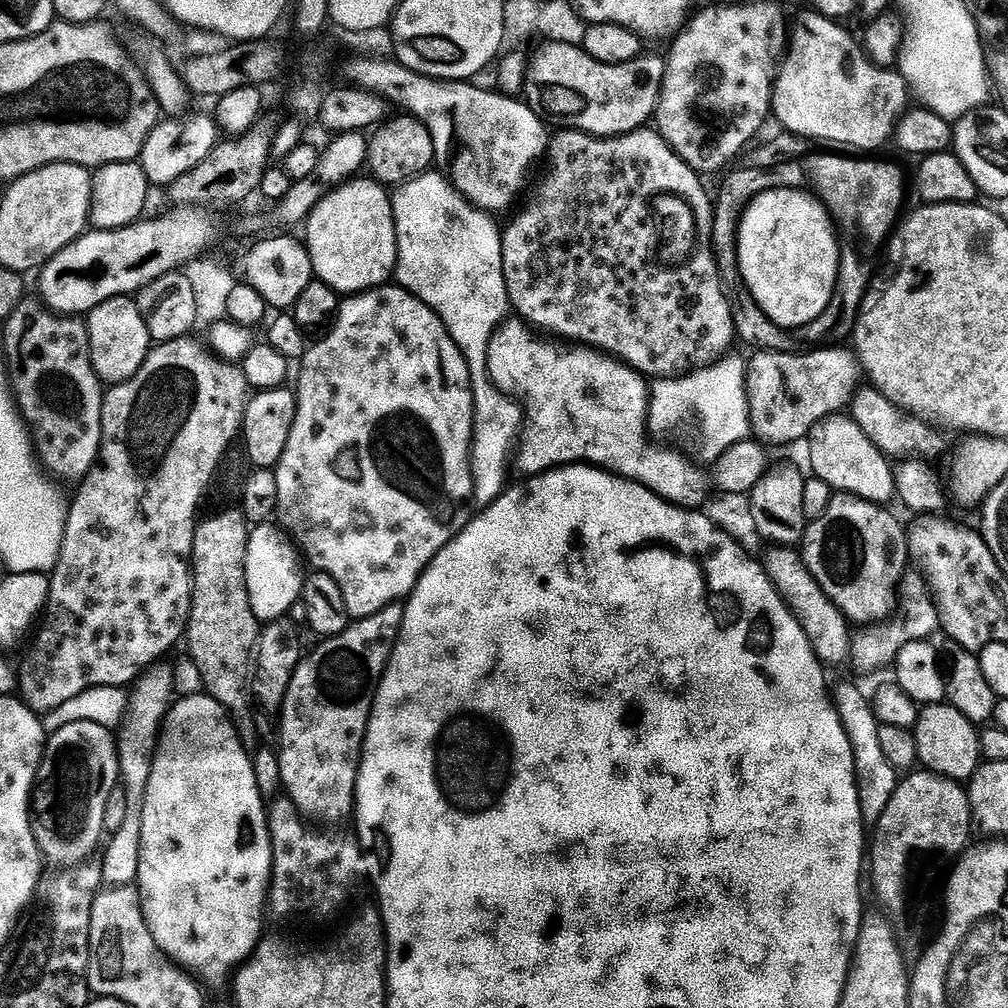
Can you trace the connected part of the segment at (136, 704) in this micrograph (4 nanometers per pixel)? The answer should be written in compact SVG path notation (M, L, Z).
M167 663L152 664L141 673L128 696L121 732L117 733L117 752L119 754L122 790L127 802L126 818L123 819L122 829L111 835L113 845L106 856L102 858L104 865L103 883L108 886L132 886L137 883L140 874L140 854L142 836L142 816L145 812L146 790L149 776L152 773L152 762L155 759L159 745L159 734L163 721L170 707L168 688L170 692L170 668Z

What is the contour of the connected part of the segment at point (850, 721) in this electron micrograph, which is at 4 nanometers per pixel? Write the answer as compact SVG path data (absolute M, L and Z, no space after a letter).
M842 682L833 687L833 704L836 713L847 731L848 737L855 750L856 781L859 782L860 804L863 806L864 819L867 823L881 821L884 817L886 806L893 797L894 790L899 784L898 771L891 766L888 758L882 752L879 732L880 723L876 717L875 709L865 694L852 682Z

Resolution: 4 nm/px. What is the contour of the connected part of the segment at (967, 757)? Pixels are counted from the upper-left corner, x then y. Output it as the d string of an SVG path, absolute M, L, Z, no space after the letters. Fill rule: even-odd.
M941 702L923 705L919 709L914 733L919 763L927 771L937 772L939 776L945 776L951 780L968 782L980 769L982 753L977 725L970 723L966 714L958 714L958 710L952 704Z

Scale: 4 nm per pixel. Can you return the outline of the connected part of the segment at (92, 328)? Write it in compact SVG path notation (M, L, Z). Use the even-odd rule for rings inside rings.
M131 297L108 299L87 315L88 337L91 338L91 360L101 383L120 384L136 376L152 348L149 328L140 308Z

